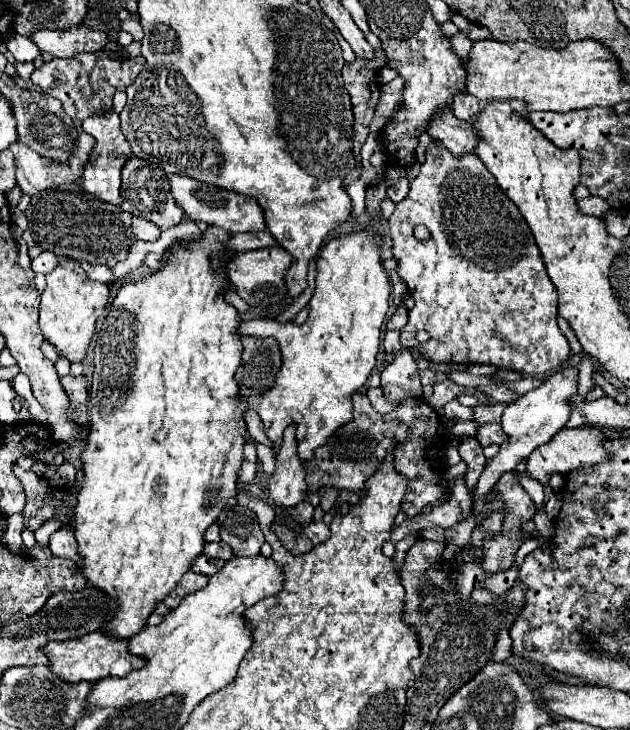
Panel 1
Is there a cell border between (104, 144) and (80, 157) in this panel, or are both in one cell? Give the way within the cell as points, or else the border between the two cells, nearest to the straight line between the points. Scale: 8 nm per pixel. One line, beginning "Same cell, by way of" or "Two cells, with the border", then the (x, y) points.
Two cells, with the border (79, 181), (85, 165), (89, 162), (90, 152), (93, 150), (94, 145), (94, 137), (81, 130)

